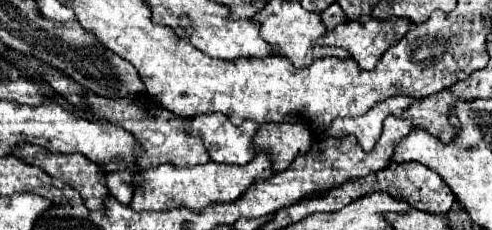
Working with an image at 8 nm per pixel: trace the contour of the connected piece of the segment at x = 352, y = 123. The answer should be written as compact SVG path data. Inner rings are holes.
M408 96L388 98L384 102L378 102L372 110L368 110L360 118L336 118L322 136L324 138L326 136L344 138L346 134L354 134L358 138L360 146L370 152L374 148L374 144L378 142L378 138L380 138L384 118L390 116L390 114L400 116L412 102L414 102L414 98L408 98Z

